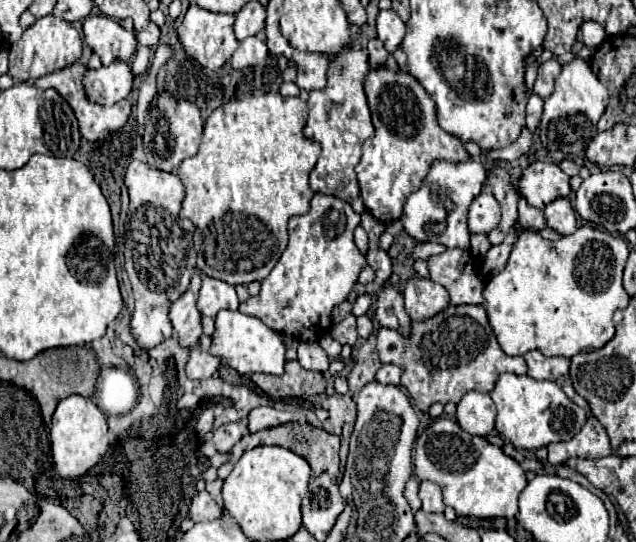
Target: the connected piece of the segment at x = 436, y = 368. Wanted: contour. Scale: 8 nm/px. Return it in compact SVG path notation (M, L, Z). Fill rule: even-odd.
M448 306L434 318L414 322L412 326L414 334L410 338L402 338L396 330L380 328L376 348L382 364L402 362L402 366L406 366L402 374L402 388L406 388L412 404L422 412L426 412L434 402L458 404L470 390L488 394L500 374L526 374L528 370L524 358L514 358L502 352L488 324L484 306Z

